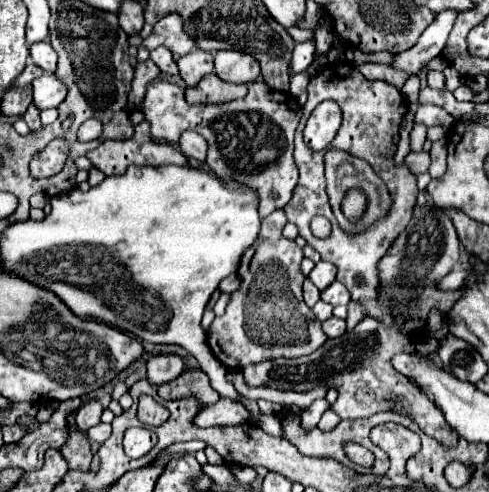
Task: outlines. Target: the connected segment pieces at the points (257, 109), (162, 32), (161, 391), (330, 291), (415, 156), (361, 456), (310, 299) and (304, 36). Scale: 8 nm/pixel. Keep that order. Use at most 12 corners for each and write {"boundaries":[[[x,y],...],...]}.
{"boundaries":[[[172,83],[142,105],[156,141],[208,141],[208,165],[282,209],[298,181],[300,107],[248,83],[224,105],[188,105]],[[162,17],[142,41],[148,51],[160,45],[186,55],[194,49],[180,17]],[[202,369],[158,385],[162,399],[196,397],[214,405],[220,395]],[[340,281],[322,291],[330,305],[348,305],[350,293]],[[425,151],[408,153],[406,165],[416,175],[427,172],[430,155]],[[346,445],[346,453],[354,463],[370,467],[374,461],[368,449]],[[310,279],[304,281],[304,301],[314,307],[320,301],[320,291]],[[314,28],[287,29],[295,42],[304,42],[313,39]]]}

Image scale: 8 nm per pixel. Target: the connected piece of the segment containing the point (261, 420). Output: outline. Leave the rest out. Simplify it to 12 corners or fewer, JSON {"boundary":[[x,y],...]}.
{"boundary":[[260,415],[260,425],[268,435],[284,437],[280,419]]}

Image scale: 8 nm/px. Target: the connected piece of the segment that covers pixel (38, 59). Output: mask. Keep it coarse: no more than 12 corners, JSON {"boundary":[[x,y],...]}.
{"boundary":[[48,41],[30,47],[32,61],[56,71],[56,51]]}

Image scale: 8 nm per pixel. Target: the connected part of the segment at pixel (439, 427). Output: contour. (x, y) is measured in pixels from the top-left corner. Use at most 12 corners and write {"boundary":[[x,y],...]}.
{"boundary":[[366,317],[298,359],[242,369],[250,387],[348,399],[352,419],[396,411],[442,447],[458,437],[392,357],[414,351]]}

